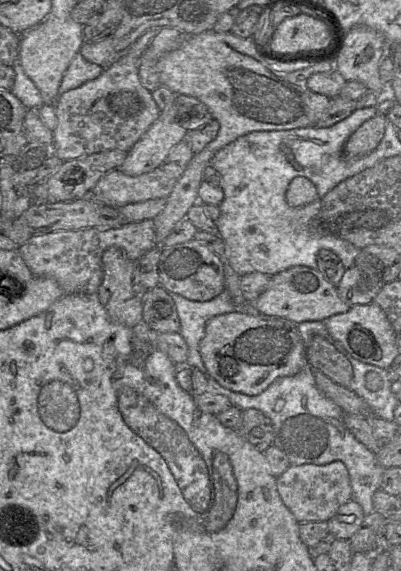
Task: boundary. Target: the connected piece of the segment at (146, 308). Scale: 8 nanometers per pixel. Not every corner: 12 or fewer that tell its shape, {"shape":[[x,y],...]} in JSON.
{"shape":[[163,287],[146,290],[142,321],[179,333],[174,301]]}

